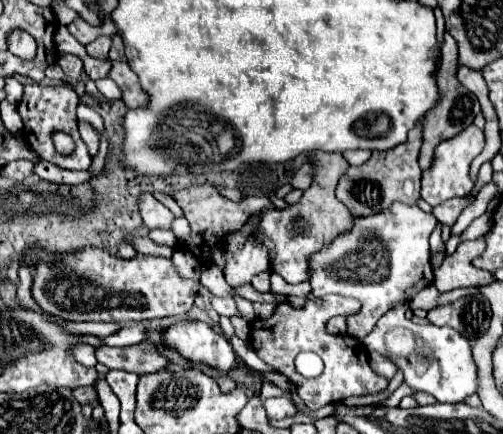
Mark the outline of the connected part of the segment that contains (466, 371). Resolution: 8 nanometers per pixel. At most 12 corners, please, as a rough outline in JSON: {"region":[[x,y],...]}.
{"region":[[415,326],[421,356],[393,362],[437,398],[477,394],[471,344],[453,328]]}

